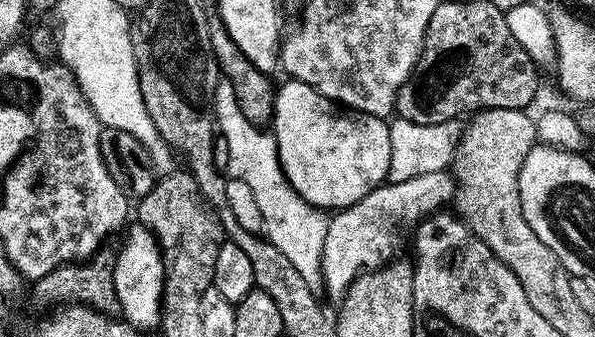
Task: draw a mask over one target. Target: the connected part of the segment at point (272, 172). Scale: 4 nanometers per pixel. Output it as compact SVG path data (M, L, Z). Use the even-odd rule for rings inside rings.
M220 81L215 90L215 120L218 133L227 141L227 166L225 170L232 178L245 180L261 204L263 234L287 257L293 268L305 276L305 284L318 291L323 286L322 248L325 234L329 229L330 217L324 211L310 206L289 184L279 163L277 140L270 129L254 126L245 118L241 104L237 102L237 92L233 84Z

